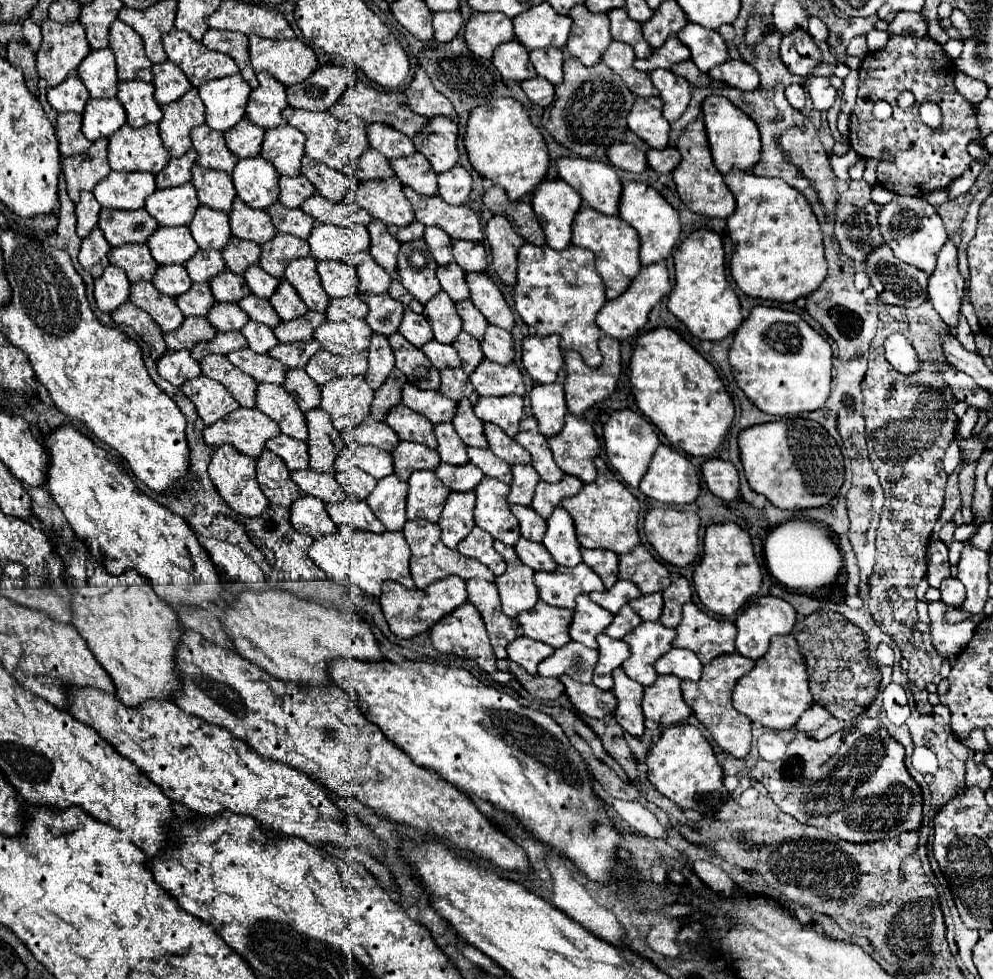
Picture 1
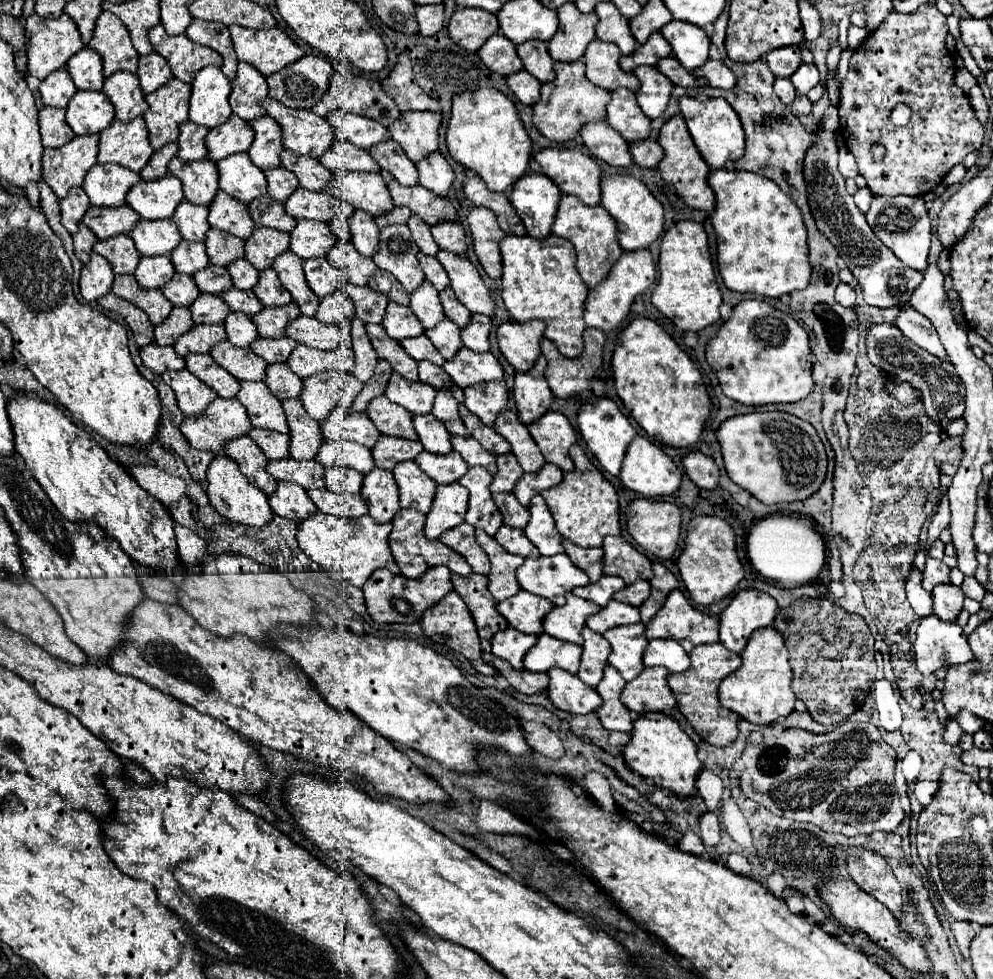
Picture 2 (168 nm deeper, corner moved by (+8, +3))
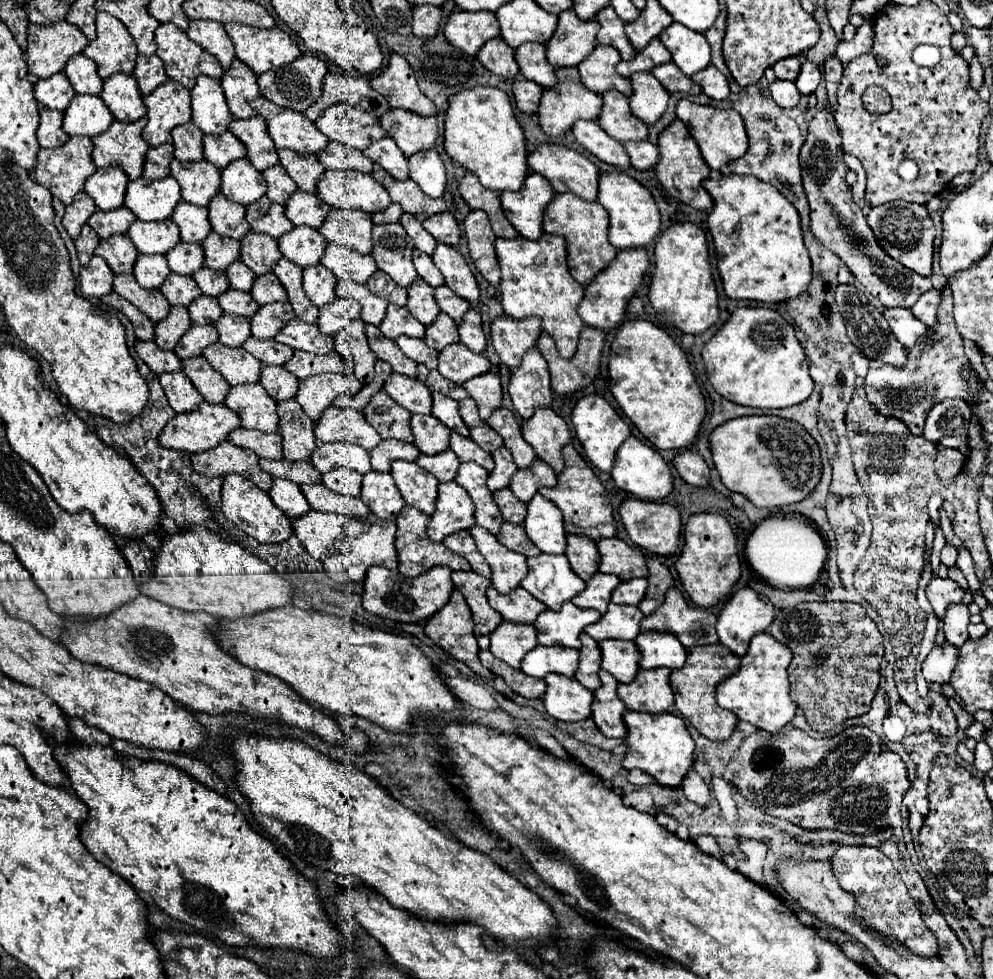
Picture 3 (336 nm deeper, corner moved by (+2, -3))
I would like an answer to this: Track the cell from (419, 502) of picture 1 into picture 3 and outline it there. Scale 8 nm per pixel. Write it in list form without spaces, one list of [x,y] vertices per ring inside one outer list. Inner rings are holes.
[[[394,462],[392,478],[408,506],[414,506],[428,516],[434,514],[434,502],[438,496],[438,480],[420,468],[416,462]]]

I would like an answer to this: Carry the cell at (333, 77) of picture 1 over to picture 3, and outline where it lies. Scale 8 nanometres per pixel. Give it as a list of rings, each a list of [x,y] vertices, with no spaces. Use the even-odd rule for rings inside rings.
[[[302,54],[292,64],[286,64],[284,68],[258,76],[258,86],[260,86],[262,96],[268,98],[270,102],[296,110],[296,112],[304,112],[322,96],[322,86],[324,86],[326,74],[328,74],[328,66],[324,60],[320,60],[318,56],[312,56],[312,54]]]

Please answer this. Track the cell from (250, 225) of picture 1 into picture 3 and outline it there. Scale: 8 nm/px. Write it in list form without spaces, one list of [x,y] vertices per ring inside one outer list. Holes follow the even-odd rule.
[[[216,194],[210,200],[208,220],[214,232],[234,240],[242,240],[252,230],[246,220],[246,208],[242,204],[230,202],[224,194]]]

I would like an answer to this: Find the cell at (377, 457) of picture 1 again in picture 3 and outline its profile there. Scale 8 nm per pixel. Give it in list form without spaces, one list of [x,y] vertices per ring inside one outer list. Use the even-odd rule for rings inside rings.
[[[330,442],[330,444],[318,444],[318,448],[312,452],[310,462],[318,468],[318,472],[326,474],[334,468],[352,468],[360,474],[366,474],[372,470],[370,456],[362,446],[356,446],[352,442]]]

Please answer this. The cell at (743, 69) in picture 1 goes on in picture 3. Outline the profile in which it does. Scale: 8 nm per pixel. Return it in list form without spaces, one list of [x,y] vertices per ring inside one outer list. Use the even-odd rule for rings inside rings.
[[[708,66],[702,70],[702,92],[714,100],[724,100],[730,96],[730,86],[728,86],[728,80],[726,76],[714,68],[714,66]]]

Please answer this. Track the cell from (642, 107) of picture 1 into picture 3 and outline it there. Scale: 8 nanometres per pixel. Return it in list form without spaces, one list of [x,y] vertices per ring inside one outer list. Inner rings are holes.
[[[608,90],[602,94],[604,106],[598,118],[598,124],[606,134],[616,138],[618,142],[630,140],[648,140],[648,126],[638,120],[628,106],[628,98],[616,90]]]

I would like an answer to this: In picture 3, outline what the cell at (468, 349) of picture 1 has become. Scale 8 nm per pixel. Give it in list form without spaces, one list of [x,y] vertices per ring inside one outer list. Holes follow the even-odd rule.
[[[440,312],[440,316],[436,318],[436,322],[434,322],[432,326],[426,328],[424,342],[426,342],[430,348],[438,350],[438,352],[442,352],[448,344],[456,344],[456,342],[460,342],[454,320],[450,320],[448,314]]]

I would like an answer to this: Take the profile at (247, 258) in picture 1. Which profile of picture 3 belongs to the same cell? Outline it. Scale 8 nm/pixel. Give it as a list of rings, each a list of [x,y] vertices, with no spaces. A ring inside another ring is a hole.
[[[210,232],[204,242],[202,242],[206,260],[204,266],[212,268],[212,270],[226,270],[232,262],[240,260],[240,242],[228,238],[228,236],[220,236],[216,232]]]

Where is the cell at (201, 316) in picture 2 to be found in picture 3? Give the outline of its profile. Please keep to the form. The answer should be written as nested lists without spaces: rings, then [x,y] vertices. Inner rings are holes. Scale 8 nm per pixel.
[[[200,296],[196,298],[190,306],[188,306],[190,318],[194,324],[214,324],[224,312],[218,304],[216,298],[208,298],[208,296]]]

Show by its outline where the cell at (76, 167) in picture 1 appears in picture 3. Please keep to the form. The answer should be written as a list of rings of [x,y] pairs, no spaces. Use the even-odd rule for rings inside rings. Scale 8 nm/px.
[[[72,136],[64,146],[52,148],[52,150],[40,150],[38,152],[38,164],[36,164],[36,182],[42,184],[52,192],[52,196],[60,198],[66,206],[74,200],[74,196],[84,190],[84,182],[96,172],[96,166],[92,162],[92,138],[88,136]]]

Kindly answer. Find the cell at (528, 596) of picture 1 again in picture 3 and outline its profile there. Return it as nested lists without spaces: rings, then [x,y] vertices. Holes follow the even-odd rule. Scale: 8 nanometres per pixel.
[[[474,526],[470,532],[474,536],[478,550],[484,554],[486,562],[492,568],[492,586],[502,594],[508,594],[514,588],[518,588],[520,580],[528,572],[526,556],[504,548],[498,542],[498,538],[492,532],[488,532],[486,528]]]

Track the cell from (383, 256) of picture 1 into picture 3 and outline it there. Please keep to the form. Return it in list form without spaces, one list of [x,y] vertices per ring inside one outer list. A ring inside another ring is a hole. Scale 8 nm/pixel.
[[[332,210],[322,224],[320,232],[336,244],[358,250],[360,254],[372,252],[372,214],[364,210]]]

